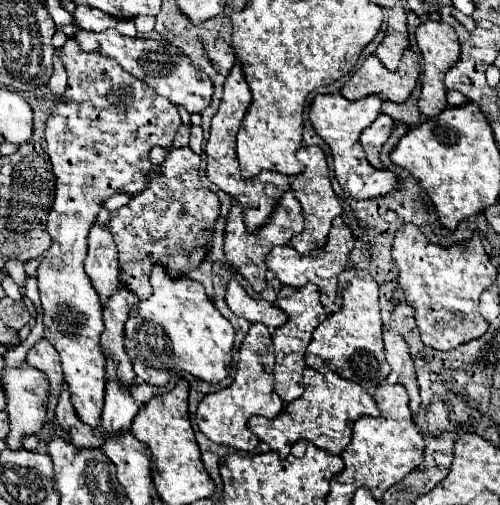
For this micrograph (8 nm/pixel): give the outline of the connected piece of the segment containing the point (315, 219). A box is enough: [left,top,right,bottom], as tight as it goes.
[289,147,341,255]

